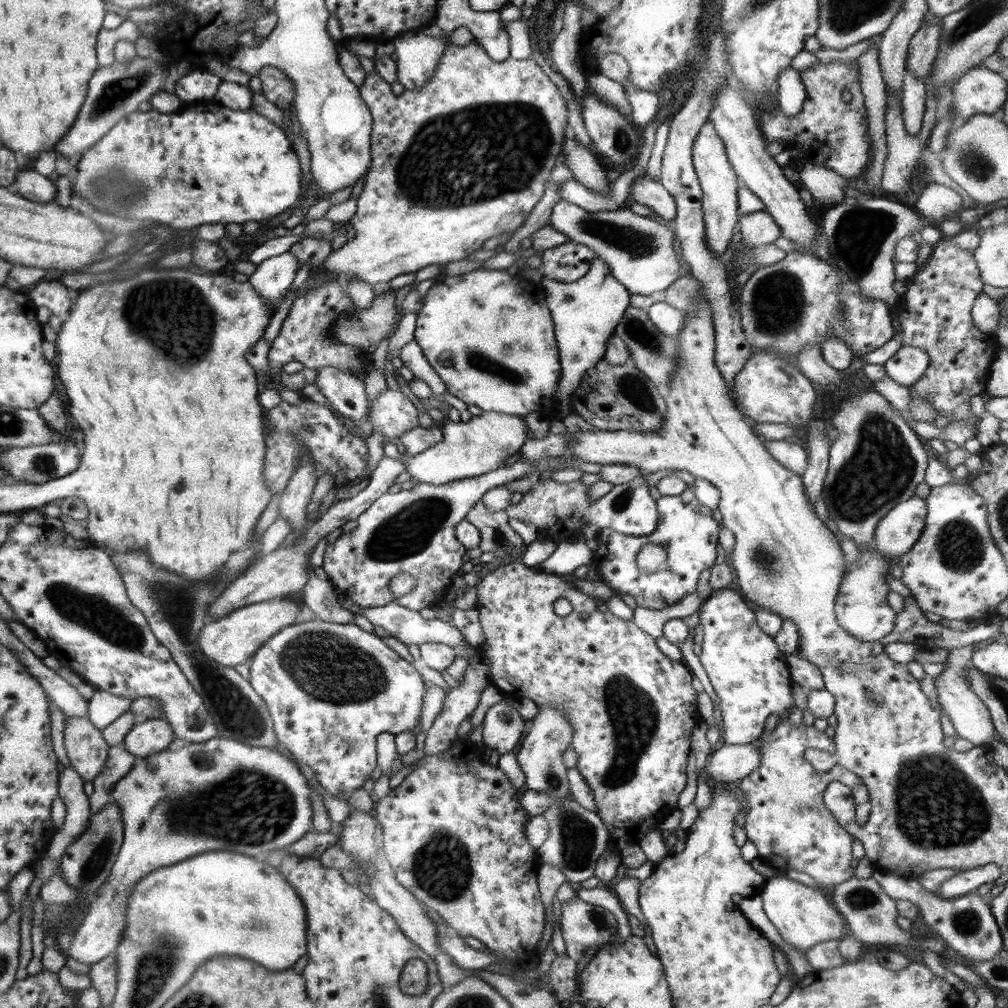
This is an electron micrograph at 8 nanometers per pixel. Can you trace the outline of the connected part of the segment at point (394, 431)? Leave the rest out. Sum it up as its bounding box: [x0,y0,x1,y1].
[368,390,418,438]

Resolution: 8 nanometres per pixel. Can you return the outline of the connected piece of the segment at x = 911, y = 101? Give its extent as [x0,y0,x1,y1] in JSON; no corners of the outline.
[901,68,926,137]

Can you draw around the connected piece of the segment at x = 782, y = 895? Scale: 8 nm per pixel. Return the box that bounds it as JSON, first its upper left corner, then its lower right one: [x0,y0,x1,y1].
[760,876,846,954]

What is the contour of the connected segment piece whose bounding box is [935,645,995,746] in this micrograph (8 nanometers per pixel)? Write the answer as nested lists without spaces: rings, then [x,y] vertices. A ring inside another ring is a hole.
[[[961,646],[948,653],[948,657],[943,662],[944,670],[935,678],[935,686],[938,691],[938,700],[942,707],[940,712],[944,712],[952,721],[956,734],[964,740],[970,741],[973,746],[990,745],[995,739],[995,726],[988,708],[984,702],[970,690],[967,681],[968,665],[973,658],[974,647]]]

